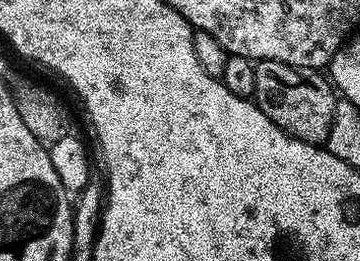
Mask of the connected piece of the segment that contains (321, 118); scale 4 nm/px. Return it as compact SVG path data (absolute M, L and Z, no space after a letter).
M271 58L255 61L254 70L255 90L252 101L264 112L264 116L268 116L268 120L276 123L291 138L299 138L301 142L325 144L328 140L328 132L332 132L332 116L336 112L338 103L335 87L329 77L317 70L301 70L295 66L280 64Z

